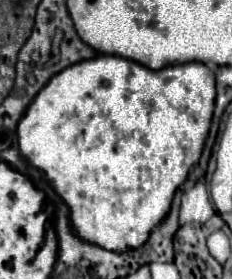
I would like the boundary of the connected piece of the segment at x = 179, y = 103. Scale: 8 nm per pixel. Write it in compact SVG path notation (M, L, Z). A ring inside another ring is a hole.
M98 55L94 59L74 63L66 69L62 69L32 99L26 113L18 121L18 129L16 129L20 155L32 167L36 167L44 173L50 187L68 205L68 209L70 209L68 219L70 219L70 225L72 225L74 233L78 235L78 239L86 239L86 243L98 243L98 247L106 247L106 251L130 251L142 243L146 243L146 239L150 237L150 231L154 231L154 227L158 227L158 223L162 223L162 219L166 219L166 215L170 213L170 205L172 205L172 197L174 197L176 189L186 181L190 167L198 163L198 159L202 155L202 147L204 147L208 131L210 131L210 123L212 123L214 95L216 95L214 73L204 63L192 61L192 63L172 65L172 67L164 67L160 71L152 71L136 61L128 61L128 59L114 57L114 55Z

